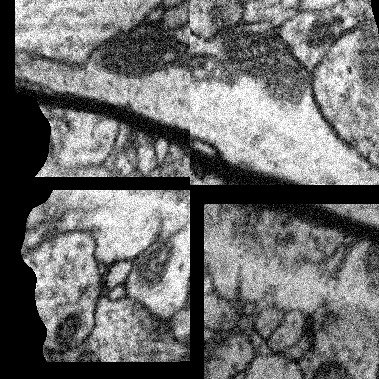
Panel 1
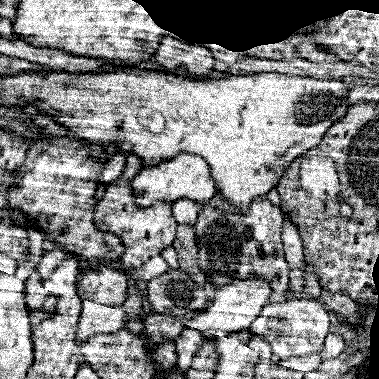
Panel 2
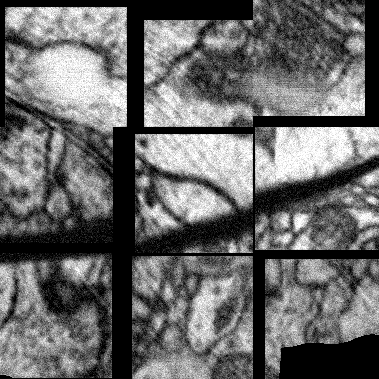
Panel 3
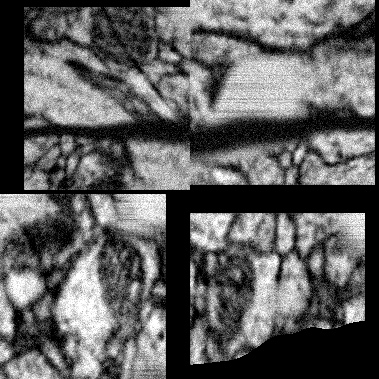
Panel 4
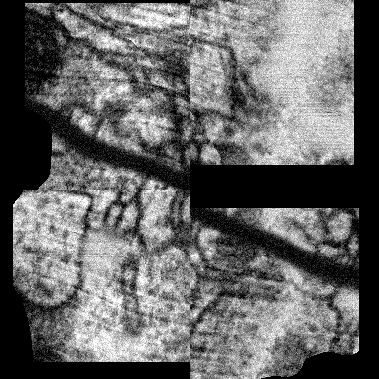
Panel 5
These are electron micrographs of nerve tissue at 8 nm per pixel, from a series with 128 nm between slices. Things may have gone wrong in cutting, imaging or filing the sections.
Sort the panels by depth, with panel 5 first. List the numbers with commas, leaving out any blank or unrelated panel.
5, 2, 3, 1, 4

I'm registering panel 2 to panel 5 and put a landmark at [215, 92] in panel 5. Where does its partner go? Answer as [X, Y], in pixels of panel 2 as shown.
[216, 169]

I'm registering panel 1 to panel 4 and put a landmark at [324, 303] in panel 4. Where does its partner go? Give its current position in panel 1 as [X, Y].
[240, 321]

